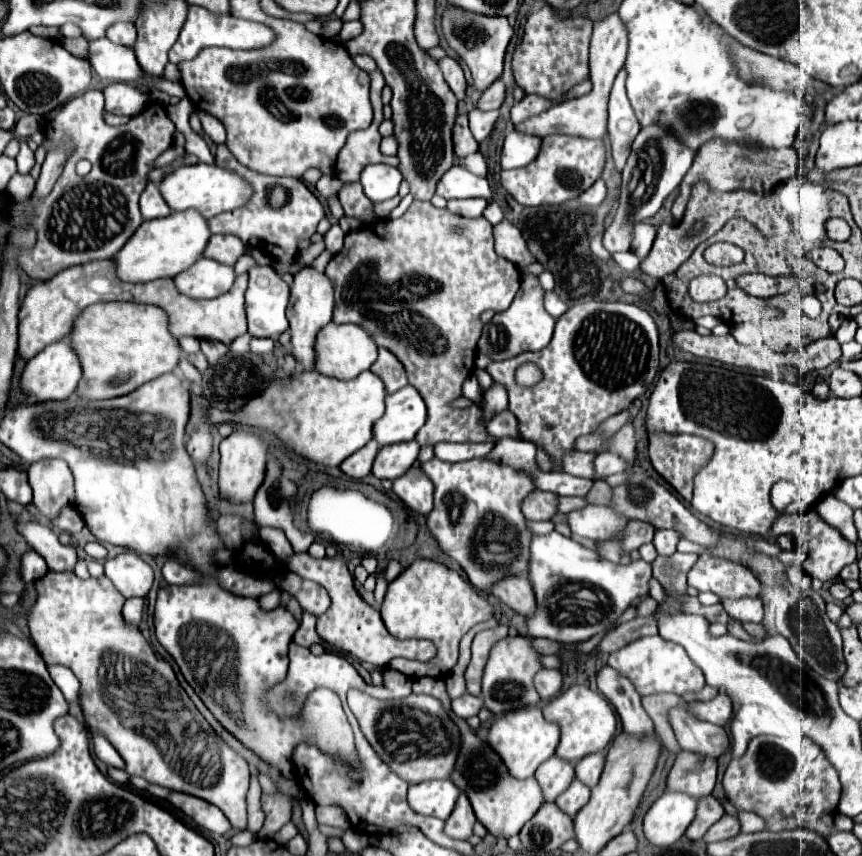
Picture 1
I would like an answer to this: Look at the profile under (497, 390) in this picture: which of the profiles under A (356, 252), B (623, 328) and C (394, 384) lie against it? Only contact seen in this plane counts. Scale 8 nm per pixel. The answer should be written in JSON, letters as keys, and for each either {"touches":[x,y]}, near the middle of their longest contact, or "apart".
{"A":{"touches":[483,415]},"B":{"touches":[506,392]},"C":"apart"}

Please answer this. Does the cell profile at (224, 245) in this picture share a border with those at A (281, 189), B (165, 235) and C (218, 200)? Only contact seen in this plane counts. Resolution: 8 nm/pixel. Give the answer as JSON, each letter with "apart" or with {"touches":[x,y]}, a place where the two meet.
{"A":{"touches":[233,235]},"B":{"touches":[206,245]},"C":"apart"}

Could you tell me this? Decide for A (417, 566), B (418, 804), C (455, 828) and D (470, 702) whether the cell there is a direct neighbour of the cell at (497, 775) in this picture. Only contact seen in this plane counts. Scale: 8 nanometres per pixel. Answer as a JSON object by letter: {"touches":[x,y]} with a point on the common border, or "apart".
{"A":{"touches":[429,676]},"B":{"touches":[455,784]},"C":{"touches":[470,804]},"D":{"touches":[455,713]}}

